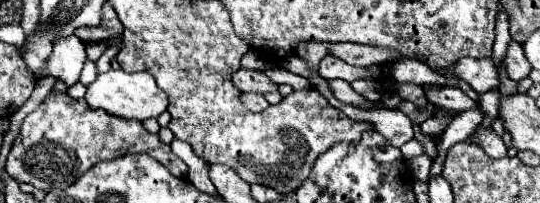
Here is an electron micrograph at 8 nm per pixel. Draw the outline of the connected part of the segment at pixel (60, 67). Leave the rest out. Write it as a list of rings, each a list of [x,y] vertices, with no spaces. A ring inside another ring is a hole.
[[[71,35],[71,39],[59,39],[59,43],[55,43],[51,59],[47,61],[45,75],[59,77],[67,87],[71,87],[79,81],[85,59],[87,55],[81,39],[77,39],[75,35]]]

